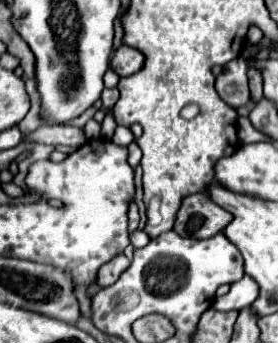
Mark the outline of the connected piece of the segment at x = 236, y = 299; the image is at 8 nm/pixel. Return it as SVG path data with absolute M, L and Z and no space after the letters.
M247 274L231 284L231 290L225 296L215 297L212 306L219 311L240 311L241 308L251 306L257 300L259 286L255 280L251 280Z

